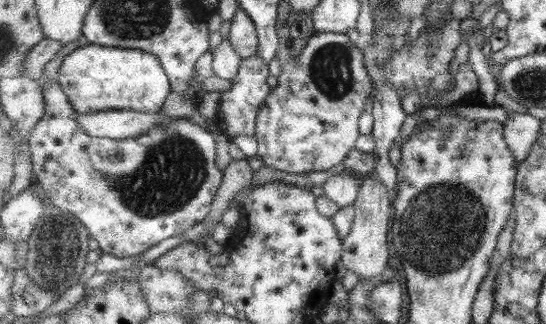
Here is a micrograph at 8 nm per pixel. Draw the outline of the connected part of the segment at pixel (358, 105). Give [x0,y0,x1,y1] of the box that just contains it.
[255,33,375,174]

